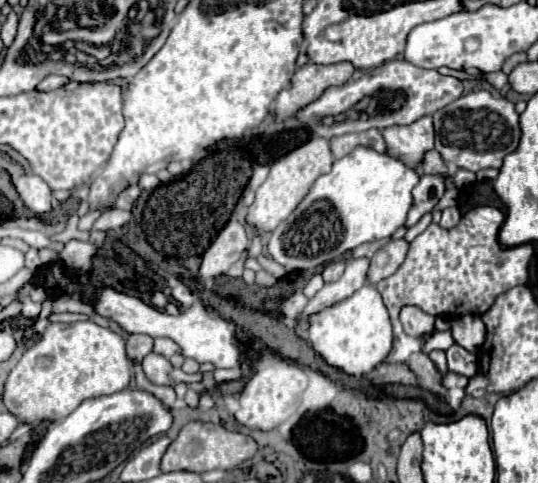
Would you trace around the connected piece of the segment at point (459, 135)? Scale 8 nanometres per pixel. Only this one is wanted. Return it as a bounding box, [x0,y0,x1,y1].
[434,91,520,173]

